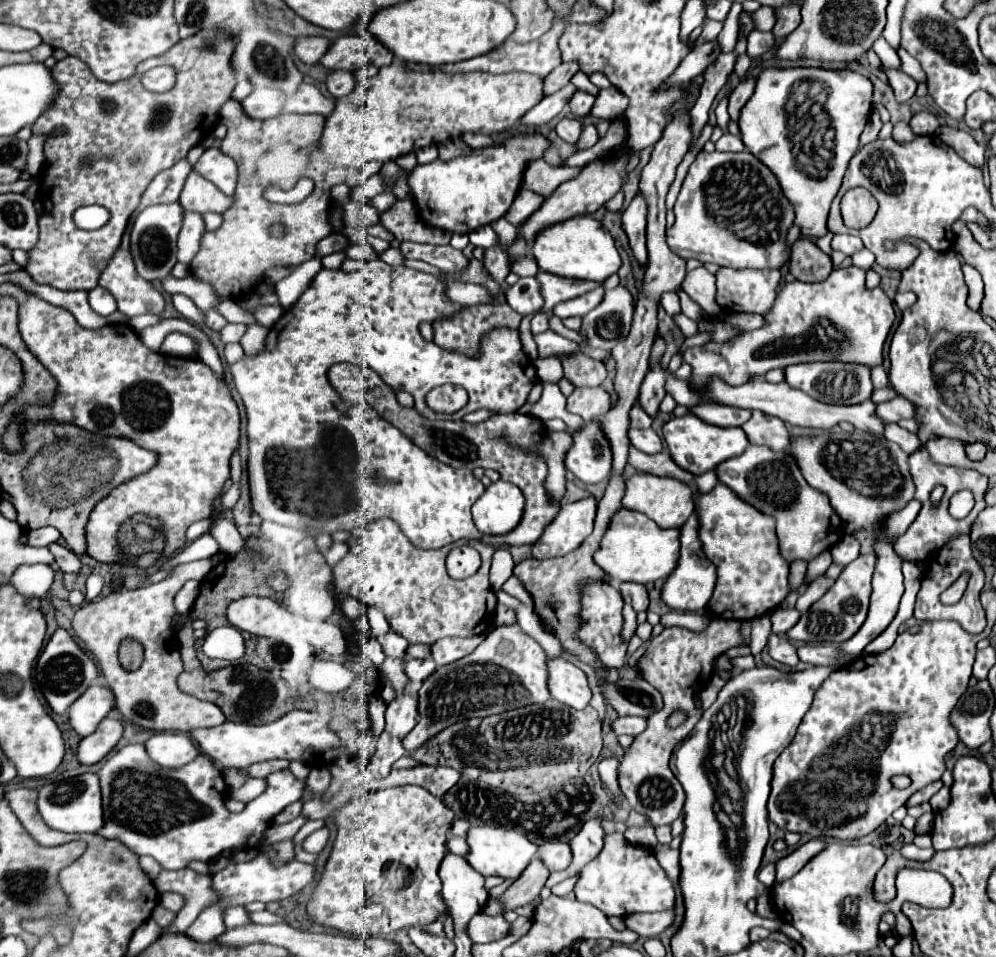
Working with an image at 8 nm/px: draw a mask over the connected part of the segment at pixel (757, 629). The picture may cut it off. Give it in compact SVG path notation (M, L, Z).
M773 611L752 620L751 643L749 645L752 655L761 653L767 645L768 637L772 632L771 614L773 614Z

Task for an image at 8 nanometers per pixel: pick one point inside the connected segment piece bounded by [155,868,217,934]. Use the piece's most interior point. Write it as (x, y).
(196, 890)

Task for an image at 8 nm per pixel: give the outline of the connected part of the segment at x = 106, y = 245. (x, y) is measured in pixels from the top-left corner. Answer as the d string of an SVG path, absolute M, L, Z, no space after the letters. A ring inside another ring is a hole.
M217 26L201 30L197 36L179 40L169 52L143 60L135 74L127 80L119 82L101 82L97 80L87 64L79 58L63 58L53 68L53 78L59 84L59 96L57 104L45 112L33 126L33 134L43 134L45 140L45 168L39 178L39 202L43 204L43 212L39 216L39 240L37 248L31 248L25 272L37 282L37 284L49 284L59 290L93 290L97 286L97 280L107 266L107 260L115 254L119 248L121 236L125 232L127 220L133 214L133 210L139 204L141 194L145 192L147 184L165 168L171 168L177 160L185 158L187 152L199 144L215 126L219 120L221 104L227 102L235 88L235 72L231 70L231 54L237 40ZM155 66L171 66L175 70L175 86L167 92L149 92L141 84L141 74L155 68ZM113 100L117 104L113 114L103 112L103 102ZM63 126L67 132L63 136L53 138L51 130ZM99 204L105 206L111 212L111 220L95 230L95 232L83 232L73 222L73 212L79 206Z

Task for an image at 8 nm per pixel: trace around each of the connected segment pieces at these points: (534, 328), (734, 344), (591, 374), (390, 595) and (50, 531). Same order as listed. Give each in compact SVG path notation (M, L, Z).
M537 314L533 320L531 320L531 332L533 334L541 334L545 330L549 330L549 316L547 314Z
M857 266L835 268L827 280L817 284L805 284L799 280L783 284L777 294L773 310L765 314L767 326L745 332L725 344L699 346L699 348L689 348L685 352L683 360L693 368L689 376L689 384L693 384L693 388L705 388L705 384L709 384L709 376L721 376L721 380L725 380L727 384L743 384L749 378L769 372L771 368L787 368L789 364L801 364L801 362L841 360L841 362L865 364L869 368L881 364L883 344L891 324L895 322L895 310L893 310L893 302L887 298L887 294L881 288L873 288L871 292L865 288L865 272L867 270Z
M575 350L573 354L561 358L561 364L565 370L565 378L575 386L599 386L607 376L603 362L589 358L581 350Z
M375 520L359 530L353 530L351 538L347 540L349 552L343 560L339 560L333 566L333 584L337 590L343 594L351 594L353 598L359 598L367 606L381 608L385 614L389 626L393 632L403 636L409 644L435 644L439 638L445 636L475 636L475 634L485 634L489 626L493 626L493 612L495 612L495 592L489 584L489 566L491 566L491 556L495 552L493 546L477 542L477 540L463 540L463 544L473 546L481 554L481 568L465 580L453 580L447 570L445 570L445 558L451 552L453 546L445 546L439 550L421 550L409 544L407 536L397 528L393 520Z
M45 526L45 528L39 528L39 530L27 532L27 538L29 538L29 544L31 546L49 546L53 542L59 542L61 534L55 528Z

